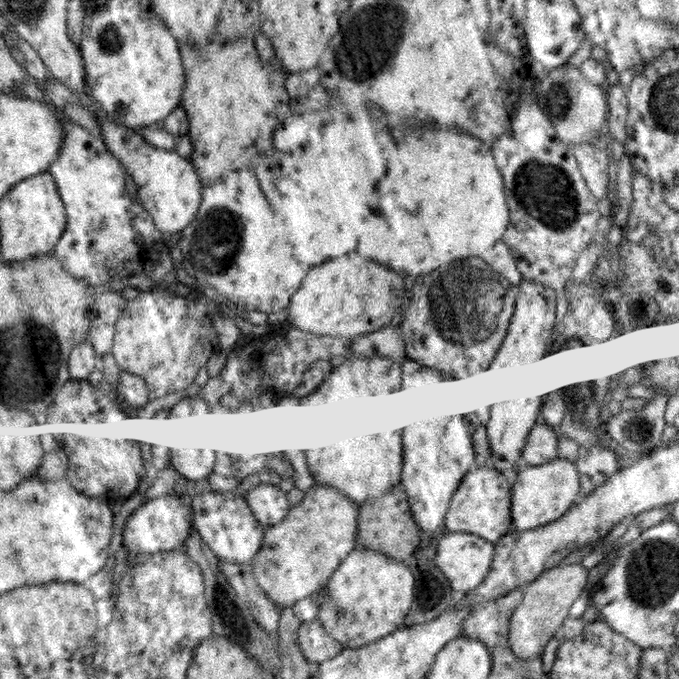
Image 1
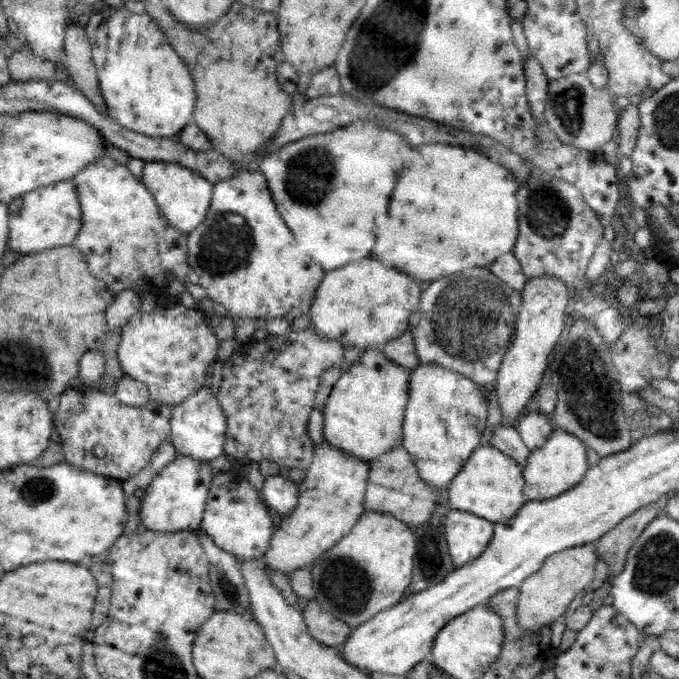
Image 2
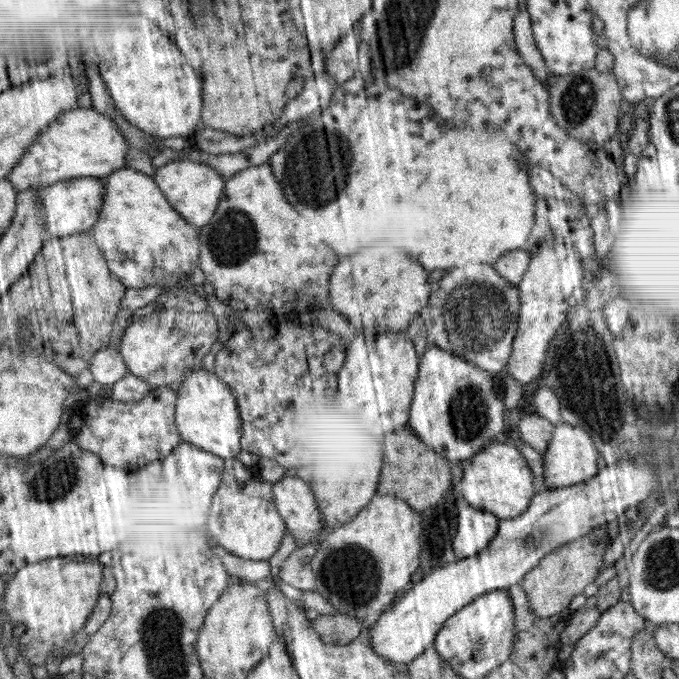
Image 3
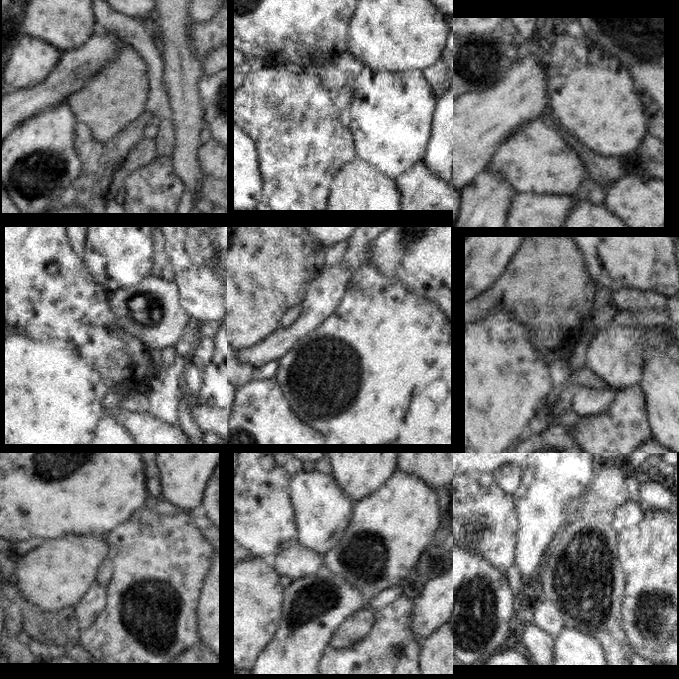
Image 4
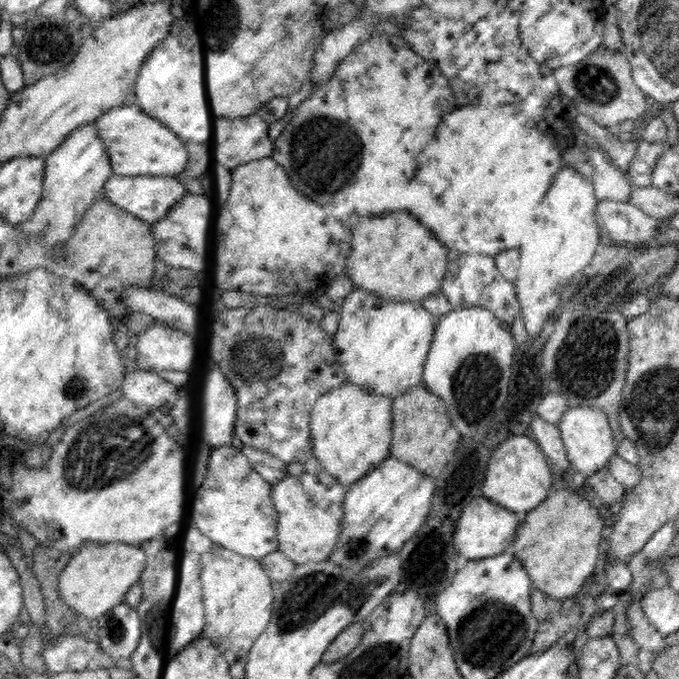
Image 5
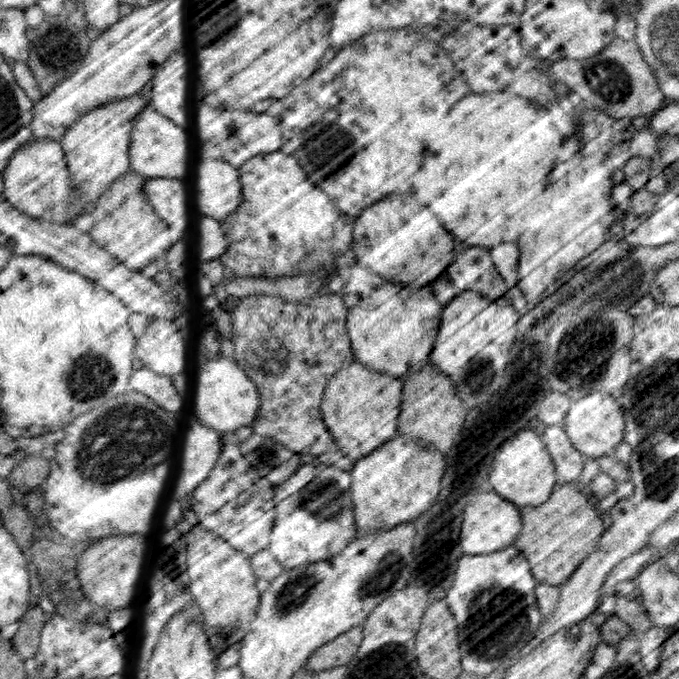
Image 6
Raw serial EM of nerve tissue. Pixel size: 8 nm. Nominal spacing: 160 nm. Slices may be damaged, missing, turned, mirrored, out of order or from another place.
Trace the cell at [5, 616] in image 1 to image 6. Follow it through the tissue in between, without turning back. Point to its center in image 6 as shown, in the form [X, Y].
[118, 569]

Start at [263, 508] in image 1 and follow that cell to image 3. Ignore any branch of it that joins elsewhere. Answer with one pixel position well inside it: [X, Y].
[294, 499]

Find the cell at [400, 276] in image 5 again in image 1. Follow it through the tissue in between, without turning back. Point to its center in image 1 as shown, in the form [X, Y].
[346, 297]

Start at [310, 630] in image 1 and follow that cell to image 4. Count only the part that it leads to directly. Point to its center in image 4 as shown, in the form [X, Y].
[357, 626]

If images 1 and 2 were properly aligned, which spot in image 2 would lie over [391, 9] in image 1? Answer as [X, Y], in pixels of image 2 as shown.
[392, 19]

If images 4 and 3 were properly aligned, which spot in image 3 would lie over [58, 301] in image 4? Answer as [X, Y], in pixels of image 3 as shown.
[506, 84]

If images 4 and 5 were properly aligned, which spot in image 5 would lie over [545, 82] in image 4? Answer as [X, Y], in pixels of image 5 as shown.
[118, 64]

